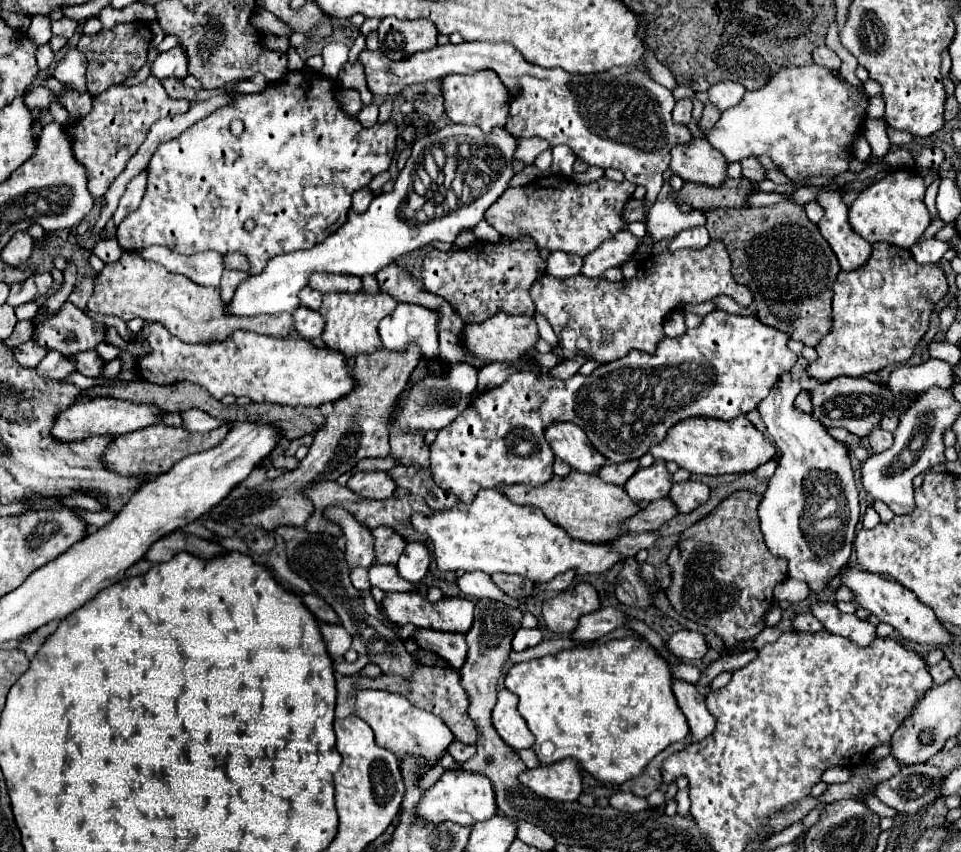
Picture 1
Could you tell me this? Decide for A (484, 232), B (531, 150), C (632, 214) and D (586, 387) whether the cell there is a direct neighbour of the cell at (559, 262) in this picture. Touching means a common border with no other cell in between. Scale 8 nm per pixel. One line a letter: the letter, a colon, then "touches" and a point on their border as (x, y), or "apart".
A: apart
B: apart
C: apart
D: apart

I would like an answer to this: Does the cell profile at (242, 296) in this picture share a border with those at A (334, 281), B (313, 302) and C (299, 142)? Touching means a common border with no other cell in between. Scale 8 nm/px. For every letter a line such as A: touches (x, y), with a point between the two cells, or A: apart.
A: touches (332, 272)
B: touches (298, 291)
C: touches (301, 249)

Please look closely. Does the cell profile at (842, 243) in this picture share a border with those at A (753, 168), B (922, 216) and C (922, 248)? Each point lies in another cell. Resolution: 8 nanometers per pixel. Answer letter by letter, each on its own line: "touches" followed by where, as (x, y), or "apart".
A: apart
B: touches (855, 230)
C: apart

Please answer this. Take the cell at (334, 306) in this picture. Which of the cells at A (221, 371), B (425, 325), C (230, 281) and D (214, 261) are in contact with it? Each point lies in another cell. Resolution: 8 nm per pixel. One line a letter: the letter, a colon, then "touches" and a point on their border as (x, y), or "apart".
A: touches (336, 350)
B: touches (380, 321)
C: apart
D: apart

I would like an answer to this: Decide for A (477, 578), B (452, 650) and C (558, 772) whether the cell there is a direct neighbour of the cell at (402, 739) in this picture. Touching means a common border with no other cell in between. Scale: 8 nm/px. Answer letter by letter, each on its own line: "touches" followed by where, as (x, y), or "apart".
A: apart
B: apart
C: apart

